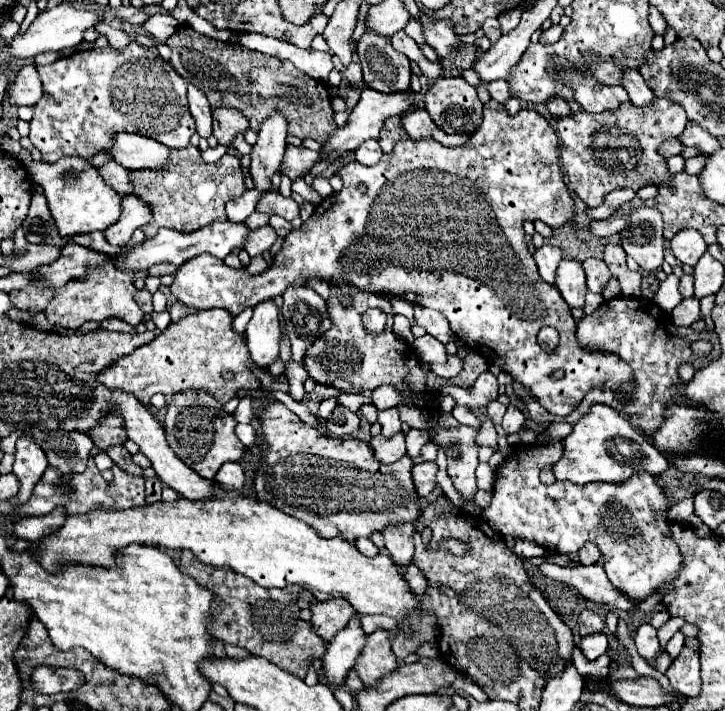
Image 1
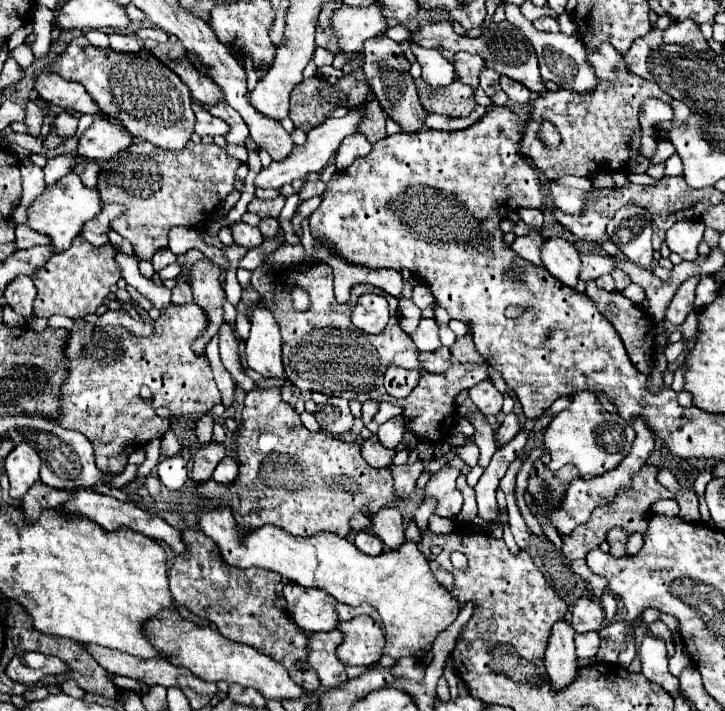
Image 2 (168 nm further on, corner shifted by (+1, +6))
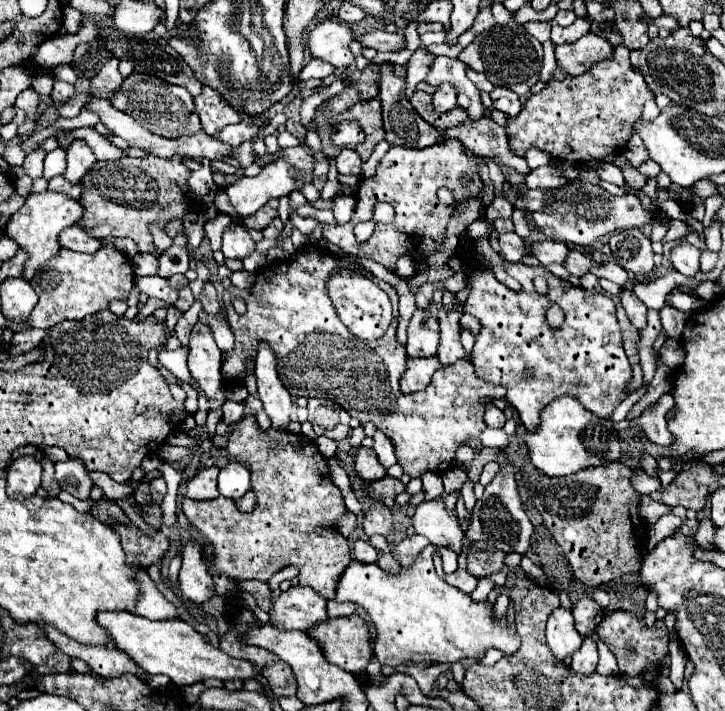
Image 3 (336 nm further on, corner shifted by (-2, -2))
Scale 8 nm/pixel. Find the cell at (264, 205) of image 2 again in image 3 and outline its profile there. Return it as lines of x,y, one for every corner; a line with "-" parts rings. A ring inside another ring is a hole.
268,204
262,208
262,210
258,210
258,212
254,212
250,218
246,218
242,224
246,226
246,228
254,228
254,230
264,230
270,222
272,222
272,218
274,216
278,216
278,212
274,210
274,208
270,208

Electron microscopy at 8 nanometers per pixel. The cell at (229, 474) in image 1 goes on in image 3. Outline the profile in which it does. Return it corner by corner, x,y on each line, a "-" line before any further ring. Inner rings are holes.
230,462
220,470
218,476
218,492
226,498
238,500
242,498
246,492
250,490
250,472
238,464
238,462

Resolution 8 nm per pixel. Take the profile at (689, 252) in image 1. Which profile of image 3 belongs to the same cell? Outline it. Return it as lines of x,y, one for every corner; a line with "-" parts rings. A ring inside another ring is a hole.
686,238
684,240
680,240
678,242
678,246
670,252
670,262
672,262
672,266
680,272
680,274
684,274
684,276
688,276
688,278
694,278
696,274
698,274
698,270
700,270
700,250
698,248
694,248
692,244
688,244
686,242

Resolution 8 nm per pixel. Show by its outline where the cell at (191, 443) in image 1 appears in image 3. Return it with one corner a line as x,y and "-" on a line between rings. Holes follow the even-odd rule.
204,468
200,470
186,488
186,496
192,500
214,500
218,498
218,490
216,490
216,478
218,478
218,468

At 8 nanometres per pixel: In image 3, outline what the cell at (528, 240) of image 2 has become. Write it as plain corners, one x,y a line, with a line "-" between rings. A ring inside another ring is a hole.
514,232
498,234
498,242
500,242
500,256
506,262
520,262
528,254
524,240

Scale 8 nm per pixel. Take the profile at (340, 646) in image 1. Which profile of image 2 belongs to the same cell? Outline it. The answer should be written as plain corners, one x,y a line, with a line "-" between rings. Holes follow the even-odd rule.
341,630
331,632
317,632
309,638
309,664
317,670
319,682
327,688
335,688
347,682
345,666
339,662
335,650
343,642

